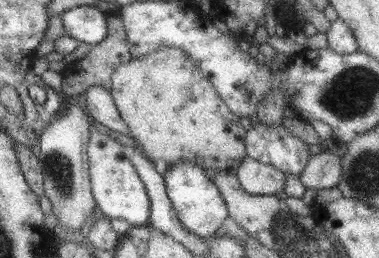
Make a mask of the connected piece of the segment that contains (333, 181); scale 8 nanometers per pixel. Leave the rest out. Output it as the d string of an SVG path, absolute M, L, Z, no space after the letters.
M325 151L310 155L298 179L306 189L336 187L341 171L341 159L337 154Z

